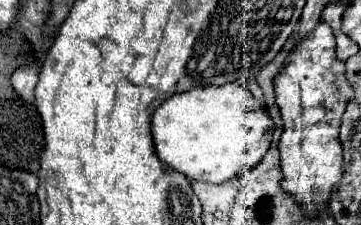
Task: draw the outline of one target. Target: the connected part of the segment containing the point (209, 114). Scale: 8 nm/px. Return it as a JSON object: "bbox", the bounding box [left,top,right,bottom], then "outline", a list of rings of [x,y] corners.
{"bbox":[152,82,274,184],"outline":[[[238,82],[224,86],[198,86],[188,92],[178,92],[166,98],[152,116],[152,138],[160,160],[192,180],[204,180],[212,184],[222,184],[234,178],[238,172],[254,168],[270,148],[272,134],[274,122],[266,106]]]}

